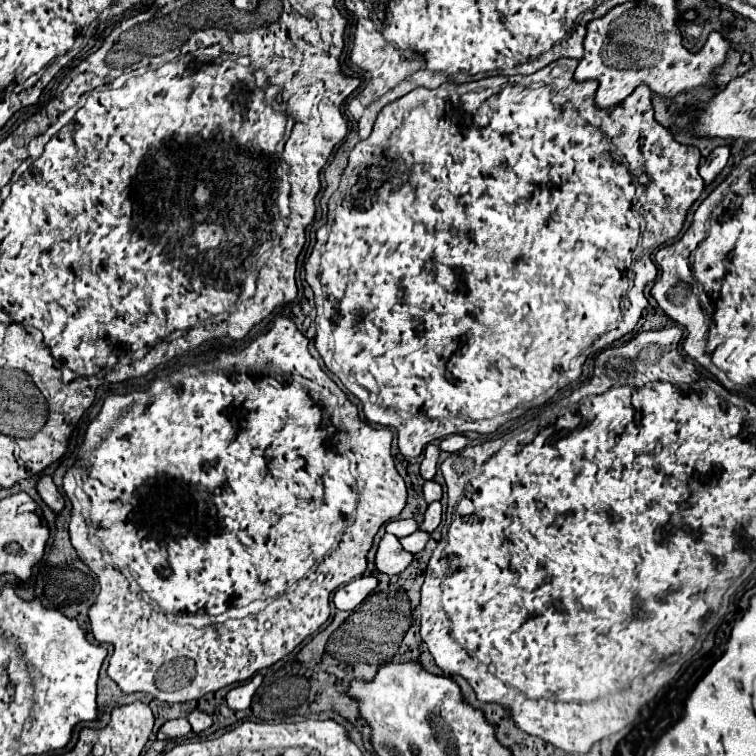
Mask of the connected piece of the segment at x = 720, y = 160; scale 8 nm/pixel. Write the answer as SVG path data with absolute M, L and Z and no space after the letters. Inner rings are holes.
M718 146L718 148L706 158L704 166L700 168L700 176L702 176L702 180L704 180L704 186L708 186L708 184L714 182L714 178L716 178L716 176L720 174L720 170L726 166L728 158L730 158L730 148L728 148L728 146Z

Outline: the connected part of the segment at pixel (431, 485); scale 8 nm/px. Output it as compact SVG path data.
M434 480L426 482L426 484L424 484L424 500L426 500L426 504L432 504L432 502L436 502L436 500L440 500L440 498L442 498L442 488L440 488L440 484L436 484Z

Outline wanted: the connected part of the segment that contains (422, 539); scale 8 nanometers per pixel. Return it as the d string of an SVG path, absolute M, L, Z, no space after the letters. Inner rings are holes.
M416 530L414 534L410 534L410 536L402 538L400 542L402 542L402 548L404 548L406 552L410 552L410 554L418 554L418 552L426 546L428 538L430 538L428 534L424 534L422 530Z

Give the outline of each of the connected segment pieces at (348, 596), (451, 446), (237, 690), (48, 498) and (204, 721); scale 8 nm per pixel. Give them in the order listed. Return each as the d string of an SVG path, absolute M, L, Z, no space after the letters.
M360 576L352 582L348 582L346 586L342 586L336 594L334 594L334 606L342 612L354 610L374 588L378 586L378 578L376 576Z
M452 434L452 436L446 436L442 442L440 442L440 450L444 450L444 452L458 452L458 450L462 450L464 446L466 446L466 438L464 436L460 436L460 434Z
M256 674L250 680L244 680L242 684L234 686L228 694L226 694L226 704L230 710L238 712L238 710L246 710L250 706L250 700L254 696L254 692L258 690L258 686L262 684L262 676Z
M40 476L40 480L36 482L36 492L44 500L44 504L54 512L60 512L64 508L64 496L58 492L52 476Z
M194 710L194 712L188 714L188 722L190 722L190 726L192 726L192 732L200 734L200 732L204 732L206 728L212 726L212 716L210 716L210 714L204 714L204 712L200 712L200 710Z

